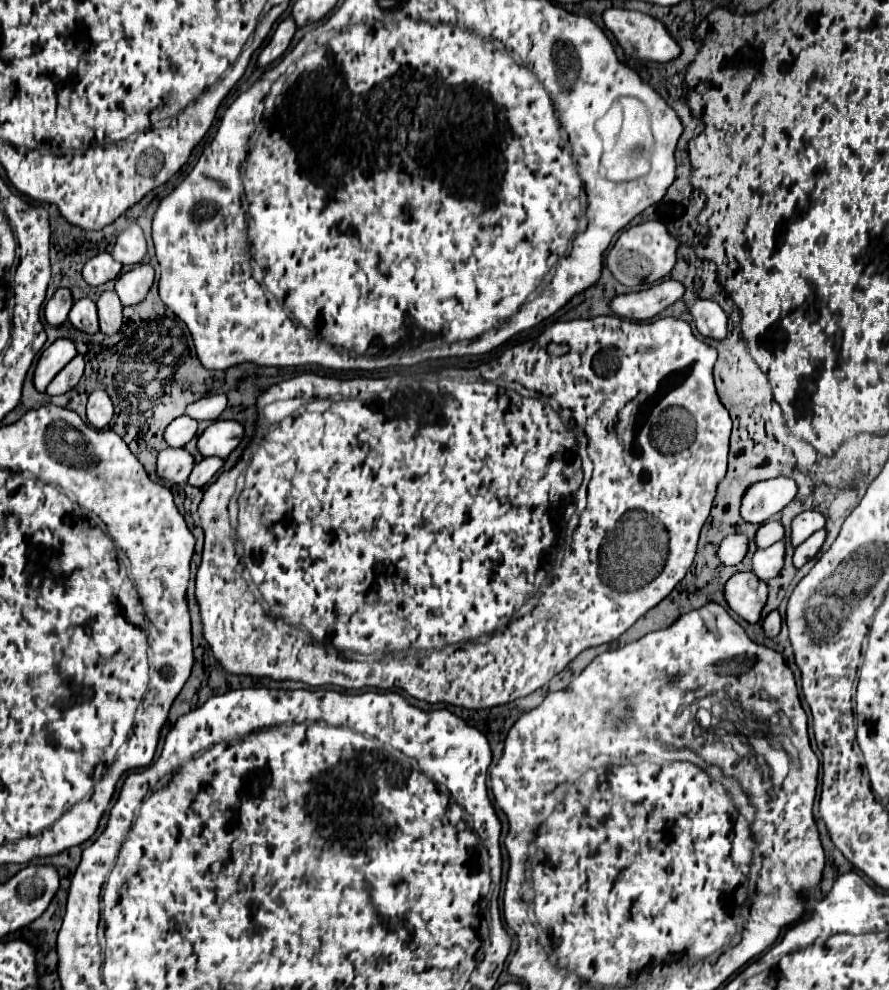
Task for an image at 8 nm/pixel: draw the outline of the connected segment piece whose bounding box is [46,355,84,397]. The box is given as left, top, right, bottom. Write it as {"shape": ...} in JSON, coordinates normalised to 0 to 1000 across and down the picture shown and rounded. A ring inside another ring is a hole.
{"shape":[[[85,359],[85,361],[58,383],[58,387],[54,389],[52,397],[54,397],[56,401],[61,401],[61,399],[72,399],[74,395],[79,395],[79,393],[83,393],[83,391],[88,389],[88,385],[92,383],[92,377],[94,377],[94,363],[92,363],[92,359]]]}

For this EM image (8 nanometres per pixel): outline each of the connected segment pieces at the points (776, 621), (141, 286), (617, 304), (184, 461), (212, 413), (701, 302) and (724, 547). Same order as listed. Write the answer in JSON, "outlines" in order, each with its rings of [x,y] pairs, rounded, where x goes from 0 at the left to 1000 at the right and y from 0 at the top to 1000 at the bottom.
{"outlines":[[[[866,617],[857,629],[859,633],[859,639],[862,643],[873,643],[875,637],[877,637],[877,631],[880,631],[880,625],[877,625],[877,619],[875,617]]],[[[157,268],[130,282],[130,296],[139,310],[155,308],[173,286],[173,272],[171,268]]],[[[745,284],[729,292],[691,298],[686,302],[686,312],[691,318],[713,324],[727,324],[745,316],[751,308],[769,298],[769,288],[763,284]]],[[[184,454],[175,466],[175,478],[180,484],[191,488],[209,488],[218,472],[218,462],[207,454]]],[[[236,399],[227,401],[209,411],[209,419],[218,425],[241,425],[254,411],[254,399]]],[[[783,302],[778,308],[774,308],[776,318],[781,320],[783,332],[790,338],[796,340],[805,340],[812,342],[817,338],[817,316],[812,314],[812,310],[805,304],[799,302]]],[[[819,540],[810,546],[805,561],[812,571],[828,571],[839,561],[839,555],[841,555],[841,546],[837,540]]]]}

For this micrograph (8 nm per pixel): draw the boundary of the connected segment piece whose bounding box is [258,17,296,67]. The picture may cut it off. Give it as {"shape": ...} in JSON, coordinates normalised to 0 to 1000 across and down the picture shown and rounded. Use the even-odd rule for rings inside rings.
{"shape":[[[326,17],[319,19],[319,21],[313,25],[313,29],[308,31],[306,39],[304,39],[304,41],[297,45],[297,49],[292,52],[292,56],[290,56],[290,68],[301,68],[301,66],[308,64],[310,60],[315,60],[315,58],[322,54],[326,41],[328,41],[328,37],[331,37],[331,33],[333,33],[331,21],[328,21]]]}

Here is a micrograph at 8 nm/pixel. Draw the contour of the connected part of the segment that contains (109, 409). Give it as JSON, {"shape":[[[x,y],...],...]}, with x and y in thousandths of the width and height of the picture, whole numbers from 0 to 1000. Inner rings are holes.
{"shape":[[[119,395],[101,397],[99,407],[97,407],[97,421],[103,431],[117,433],[124,427],[126,417],[128,417],[128,411],[126,411],[126,405]]]}

